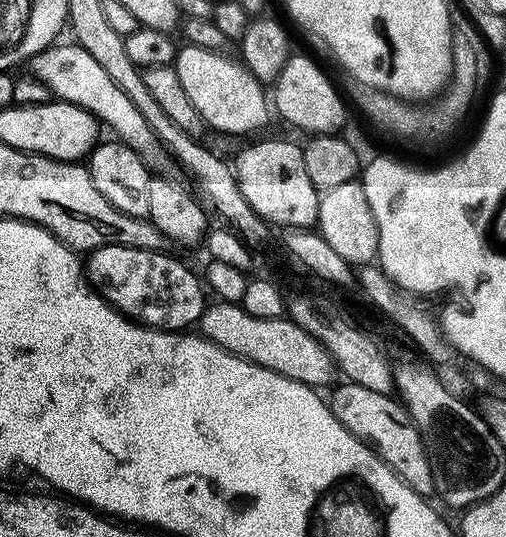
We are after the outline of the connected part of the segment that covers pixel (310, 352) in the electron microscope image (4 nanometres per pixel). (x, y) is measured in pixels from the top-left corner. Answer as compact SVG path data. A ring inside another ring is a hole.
M213 302L206 307L199 321L200 335L223 350L235 354L252 364L263 366L280 376L297 380L301 384L318 386L317 384L334 383L335 363L328 350L320 341L303 330L303 326L285 316L279 318L255 318L247 314L240 304Z

